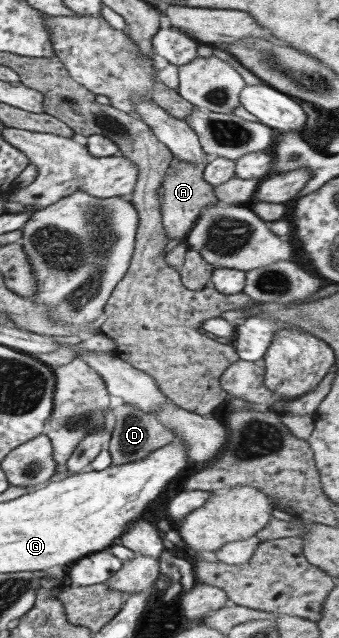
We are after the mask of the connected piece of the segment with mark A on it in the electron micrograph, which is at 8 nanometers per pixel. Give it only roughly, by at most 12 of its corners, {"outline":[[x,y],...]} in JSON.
{"outline":[[175,158],[163,179],[166,236],[186,242],[201,210],[220,201],[208,162]]}

